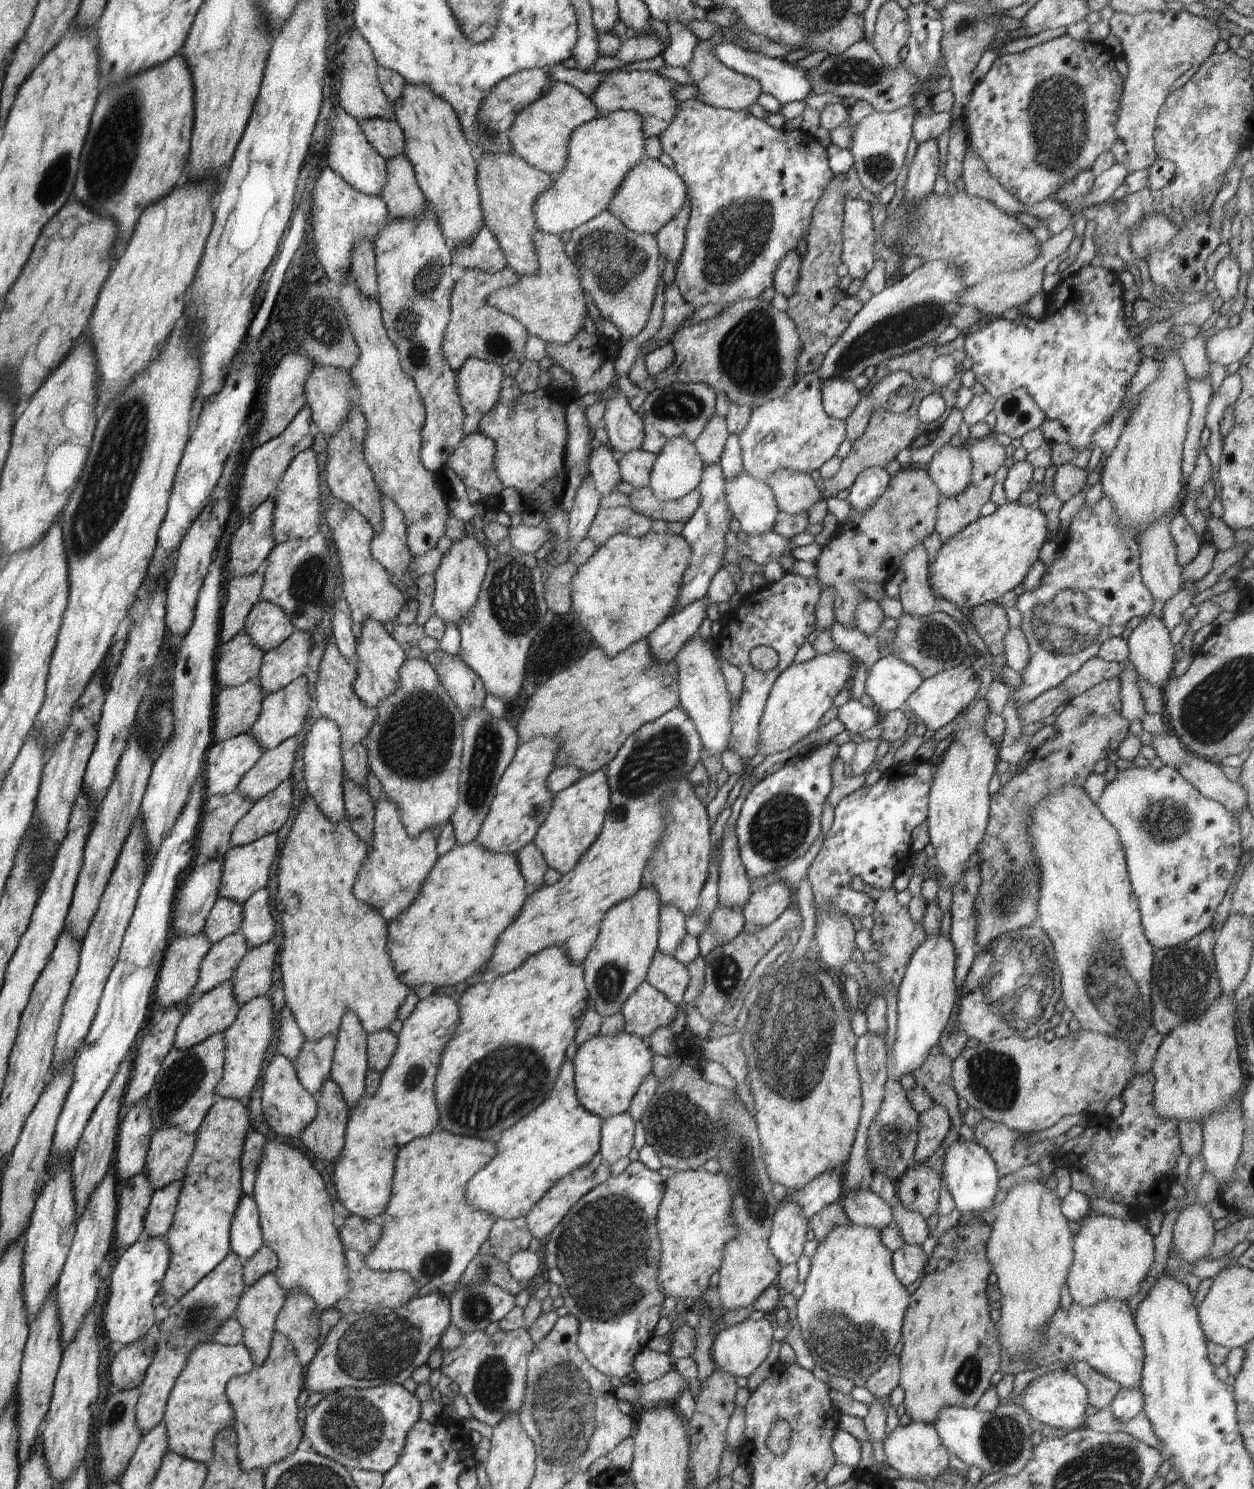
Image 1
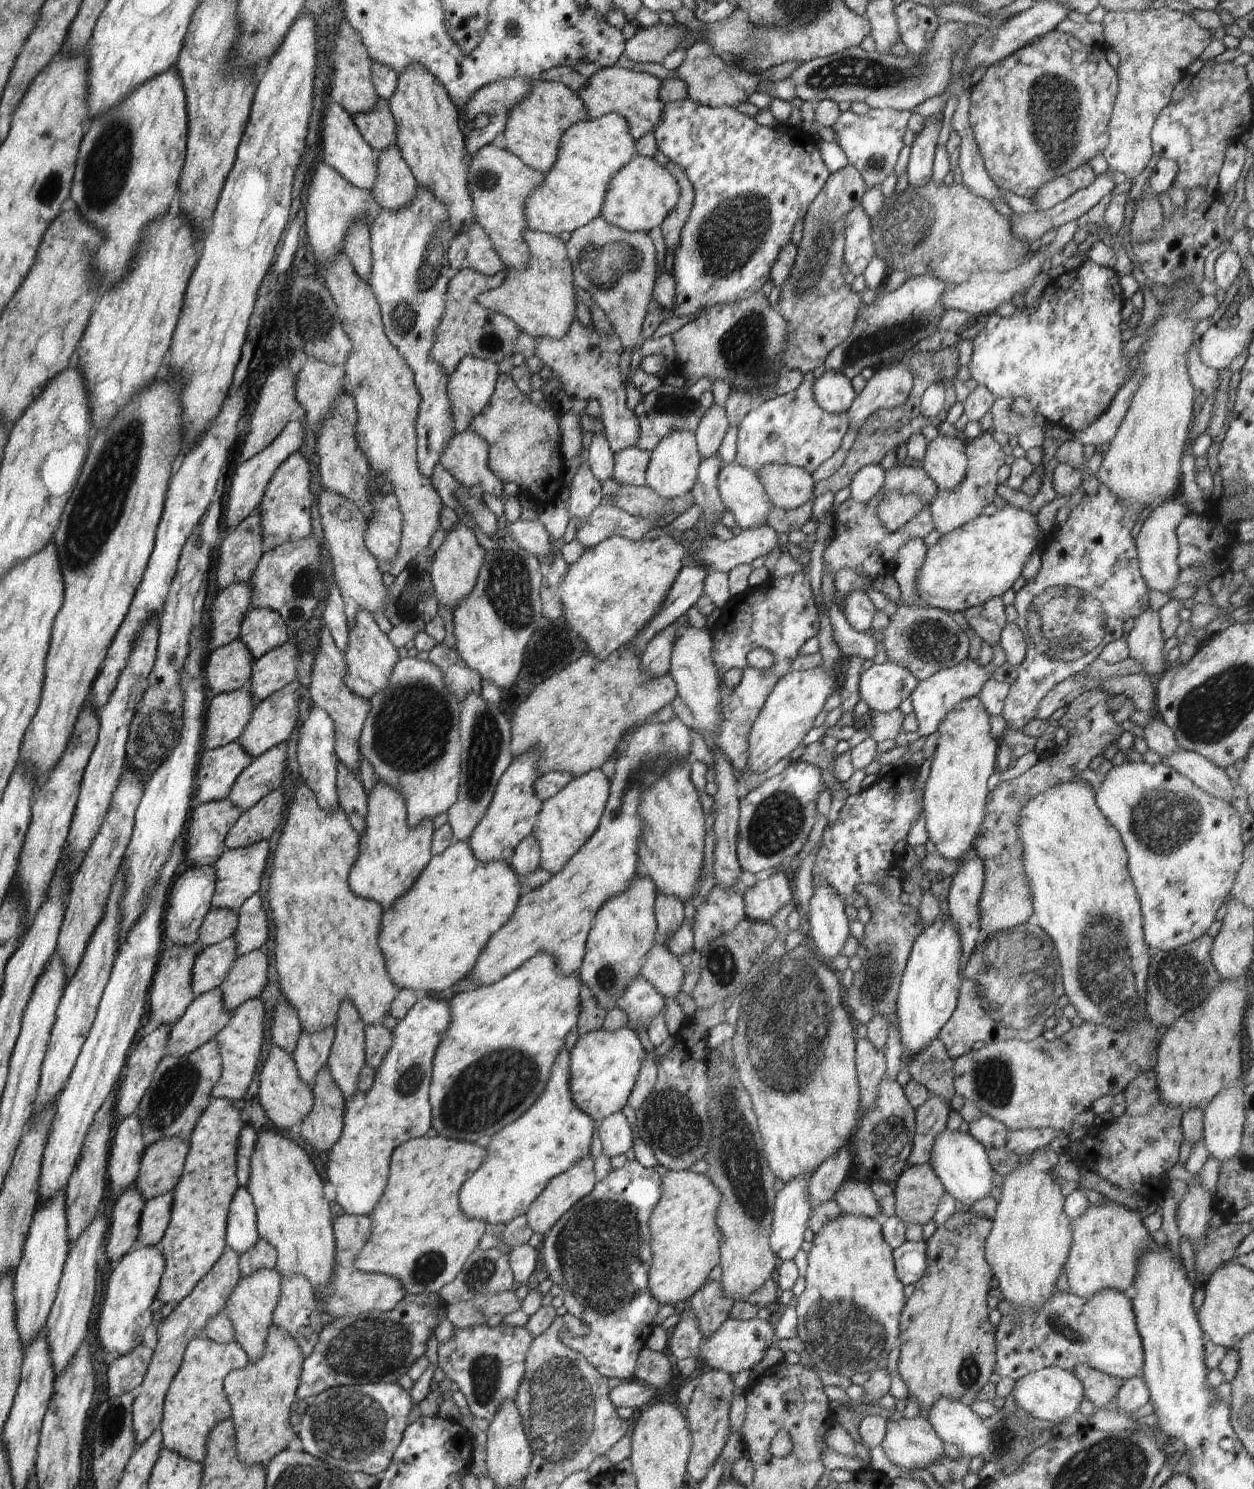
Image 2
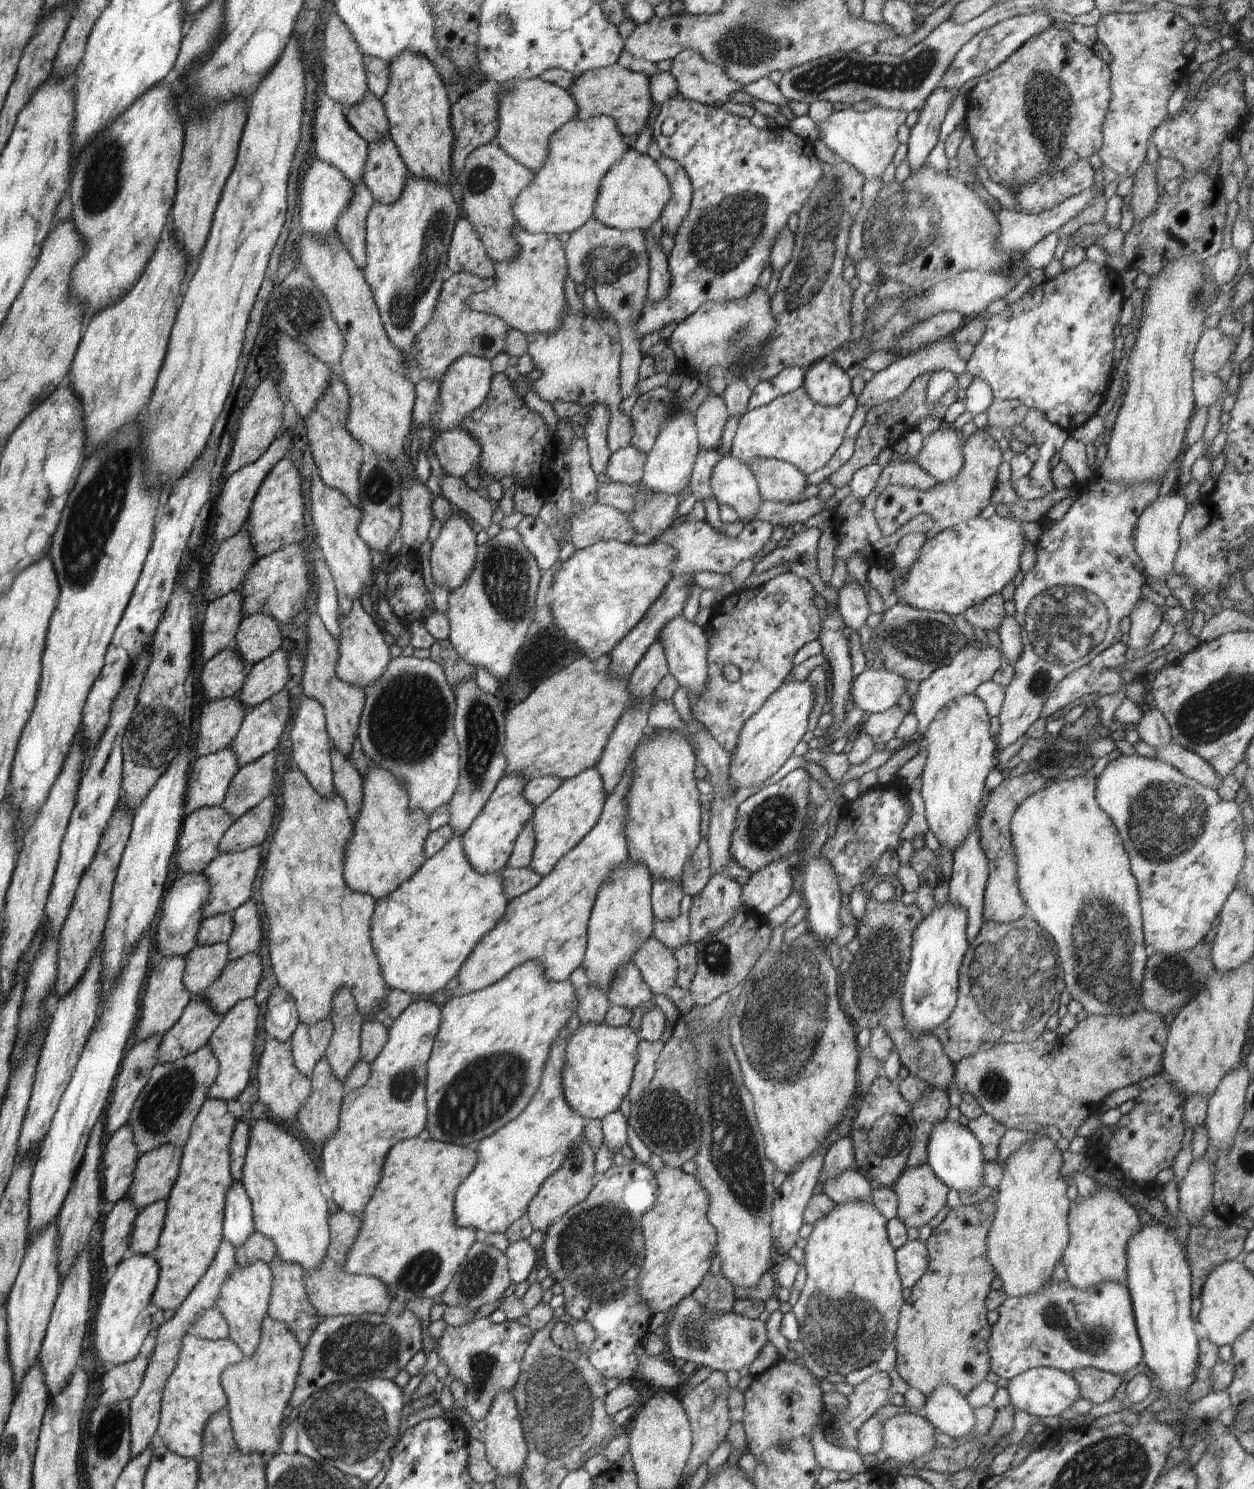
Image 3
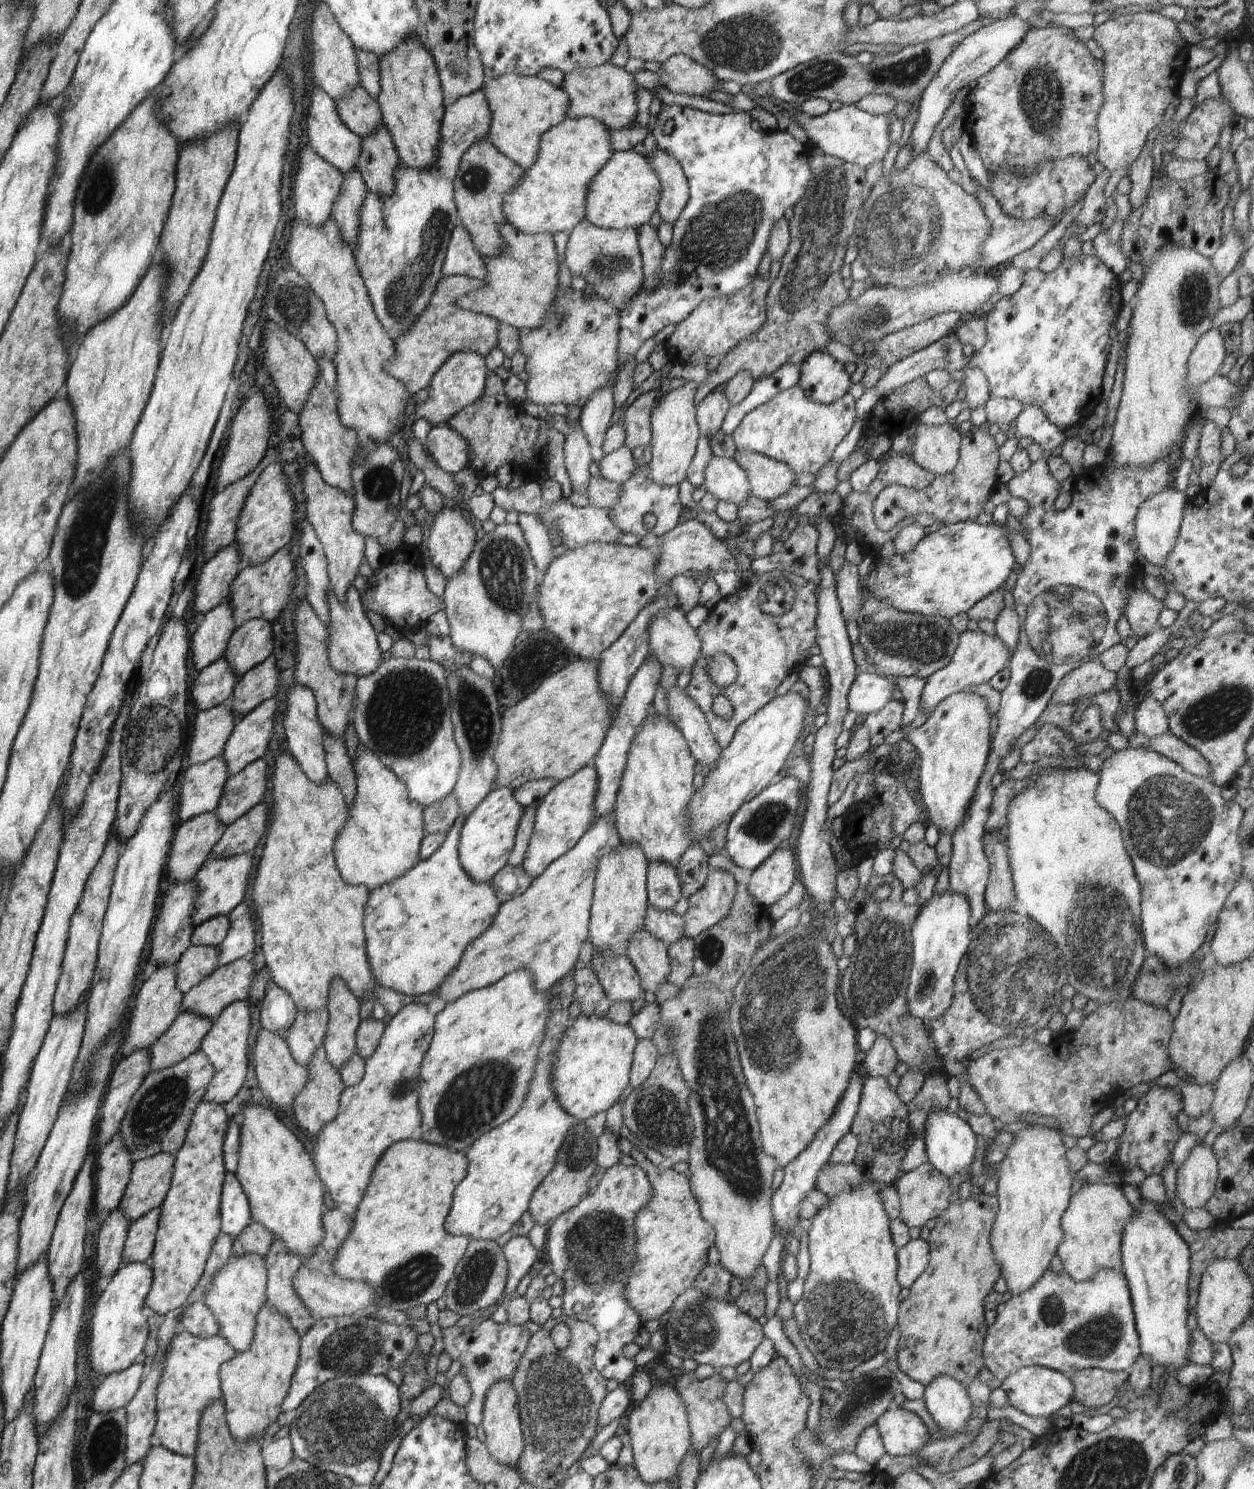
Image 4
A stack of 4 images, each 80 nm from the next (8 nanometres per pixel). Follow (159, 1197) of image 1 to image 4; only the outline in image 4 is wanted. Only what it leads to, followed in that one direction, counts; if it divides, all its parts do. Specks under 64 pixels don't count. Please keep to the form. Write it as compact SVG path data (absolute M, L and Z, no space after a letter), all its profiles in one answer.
M160 1208L148 1211L129 1224L121 1268L130 1263L149 1264L158 1230Z

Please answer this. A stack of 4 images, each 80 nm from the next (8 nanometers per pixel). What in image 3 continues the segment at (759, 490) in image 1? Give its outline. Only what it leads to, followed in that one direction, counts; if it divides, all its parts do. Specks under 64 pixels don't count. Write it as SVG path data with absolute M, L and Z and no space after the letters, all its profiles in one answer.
M721 456L712 467L711 489L717 502L732 506L742 522L750 522L751 516L758 510L760 503L759 486L748 465L732 456Z

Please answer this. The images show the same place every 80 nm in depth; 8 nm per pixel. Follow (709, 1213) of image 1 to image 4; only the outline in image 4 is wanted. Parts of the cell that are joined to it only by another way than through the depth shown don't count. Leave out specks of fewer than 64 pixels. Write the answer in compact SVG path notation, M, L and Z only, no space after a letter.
M634 1146L632 1154L629 1155L647 1174L653 1192L648 1204L636 1213L634 1219L637 1262L633 1266L623 1294L628 1304L639 1314L641 1324L644 1326L648 1320L663 1320L664 1313L669 1312L676 1297L680 1296L690 1285L694 1285L696 1277L708 1264L708 1250L715 1245L717 1236L714 1227L702 1218L699 1202L692 1194L688 1177L670 1168L669 1164L654 1165L646 1158L645 1151L636 1149L637 1147Z

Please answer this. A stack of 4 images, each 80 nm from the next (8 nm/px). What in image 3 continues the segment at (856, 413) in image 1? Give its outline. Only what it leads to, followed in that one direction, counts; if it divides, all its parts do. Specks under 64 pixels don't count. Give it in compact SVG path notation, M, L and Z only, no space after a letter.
M944 337L918 352L912 352L898 358L887 368L875 373L872 380L865 384L865 388L857 398L857 404L876 406L883 402L895 401L900 396L910 394L910 388L914 379L918 378L918 376L924 373L931 374L934 371L950 371L958 377L963 372L967 372L966 363L967 361L958 355L956 342L952 338Z

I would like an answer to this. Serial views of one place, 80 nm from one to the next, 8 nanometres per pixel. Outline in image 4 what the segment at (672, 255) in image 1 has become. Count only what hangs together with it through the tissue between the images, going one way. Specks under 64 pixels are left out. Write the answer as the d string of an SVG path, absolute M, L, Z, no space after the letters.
M660 147L652 154L646 158L660 181L661 195L657 202L657 211L662 221L674 224L687 205L689 186L676 158Z

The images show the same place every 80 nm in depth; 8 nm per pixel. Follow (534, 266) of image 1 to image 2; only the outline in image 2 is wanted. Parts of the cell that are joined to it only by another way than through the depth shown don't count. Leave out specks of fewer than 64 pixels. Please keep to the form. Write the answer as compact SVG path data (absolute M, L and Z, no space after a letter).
M491 143L479 148L471 155L471 159L469 160L467 189L473 202L472 210L475 214L475 220L488 235L496 254L498 254L504 266L510 267L511 269L522 270L526 268L527 262L529 261L530 249L523 239L524 229L527 228L523 204L532 190L538 188L540 184L542 184L544 177L544 173L526 166L520 158L514 156L514 153L496 147Z

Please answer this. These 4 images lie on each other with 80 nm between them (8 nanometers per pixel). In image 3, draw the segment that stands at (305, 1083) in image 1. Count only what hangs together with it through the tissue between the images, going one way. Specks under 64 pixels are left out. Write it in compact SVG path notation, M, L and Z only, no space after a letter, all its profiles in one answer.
M324 1019L315 1023L300 1021L290 1037L291 1055L296 1068L309 1078L314 1065L326 1052L333 1033L331 1020Z

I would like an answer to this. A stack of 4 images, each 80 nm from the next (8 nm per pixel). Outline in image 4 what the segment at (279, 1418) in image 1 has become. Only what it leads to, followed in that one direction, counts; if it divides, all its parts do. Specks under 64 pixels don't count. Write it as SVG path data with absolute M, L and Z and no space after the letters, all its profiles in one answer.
M266 1302L256 1315L256 1326L252 1344L248 1350L236 1353L234 1358L223 1362L219 1368L219 1379L222 1389L222 1399L225 1404L229 1431L237 1441L247 1441L248 1438L263 1438L261 1432L273 1422L281 1412L281 1404L287 1396L299 1359L301 1338L291 1322L279 1313L270 1303Z

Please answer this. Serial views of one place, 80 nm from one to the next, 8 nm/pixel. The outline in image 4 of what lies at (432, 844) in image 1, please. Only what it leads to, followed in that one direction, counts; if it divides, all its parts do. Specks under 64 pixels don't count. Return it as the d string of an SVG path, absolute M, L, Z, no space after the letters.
M359 746L352 762L357 789L353 796L352 806L348 806L347 820L336 835L333 851L336 866L344 882L365 886L371 891L407 873L421 860L419 848L421 840L426 835L423 829L423 806L409 798L407 786L364 746Z

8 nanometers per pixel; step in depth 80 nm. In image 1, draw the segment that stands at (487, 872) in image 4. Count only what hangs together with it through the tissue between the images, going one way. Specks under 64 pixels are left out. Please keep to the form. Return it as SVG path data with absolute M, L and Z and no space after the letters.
M534 737L519 744L512 762L500 777L488 816L474 840L478 845L493 853L514 855L525 844L533 842L553 803L554 795L548 790L545 780L555 768L553 762L558 749L559 742L548 737Z

